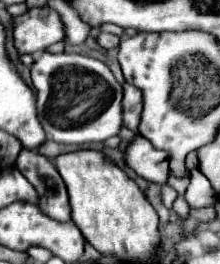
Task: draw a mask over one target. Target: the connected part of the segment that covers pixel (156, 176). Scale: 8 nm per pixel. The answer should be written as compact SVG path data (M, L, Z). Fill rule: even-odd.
M142 135L130 141L124 151L124 161L134 173L138 173L148 183L164 185L170 175L170 169L166 167L166 153L154 149L152 143Z

